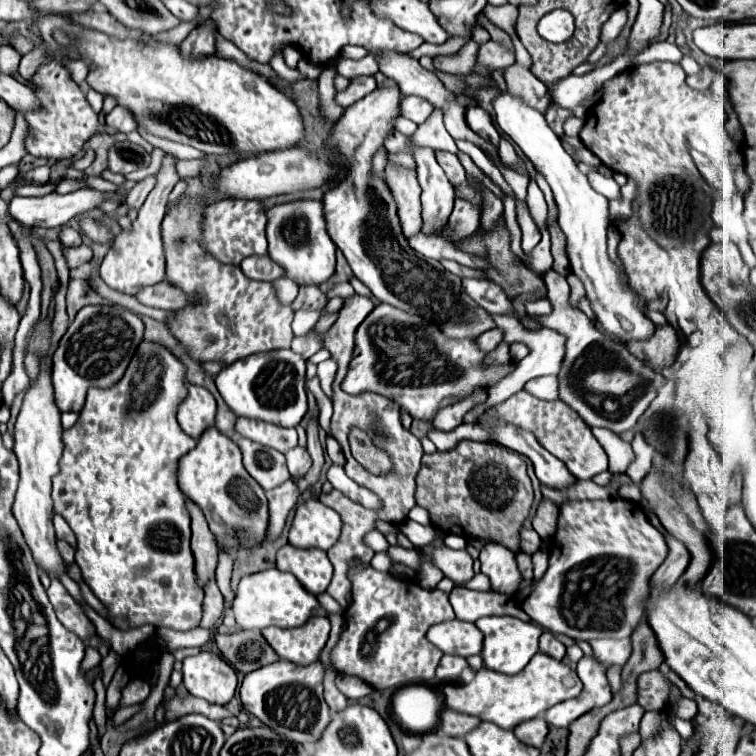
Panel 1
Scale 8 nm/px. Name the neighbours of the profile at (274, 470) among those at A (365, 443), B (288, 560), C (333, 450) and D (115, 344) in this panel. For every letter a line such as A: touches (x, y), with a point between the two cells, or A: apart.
A: apart
B: apart
C: apart
D: apart

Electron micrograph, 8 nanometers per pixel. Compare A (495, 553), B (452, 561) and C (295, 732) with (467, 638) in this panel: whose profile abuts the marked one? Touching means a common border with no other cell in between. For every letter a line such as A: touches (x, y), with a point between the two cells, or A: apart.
A: apart
B: apart
C: apart

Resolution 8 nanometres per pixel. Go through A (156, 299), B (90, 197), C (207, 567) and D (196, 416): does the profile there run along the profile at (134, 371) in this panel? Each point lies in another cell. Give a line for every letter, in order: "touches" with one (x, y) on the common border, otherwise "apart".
A: apart
B: apart
C: touches (190, 542)
D: touches (176, 415)

